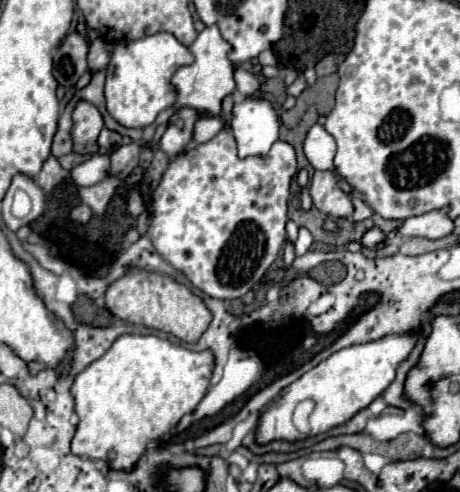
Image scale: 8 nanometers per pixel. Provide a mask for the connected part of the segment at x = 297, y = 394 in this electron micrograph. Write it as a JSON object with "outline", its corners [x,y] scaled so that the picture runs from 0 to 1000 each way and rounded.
{"outline":[[[841,681],[824,693],[807,693],[793,701],[763,701],[724,717],[720,726],[698,734],[689,746],[654,762],[646,774],[628,778],[589,819],[576,823],[563,848],[563,864],[554,872],[554,896],[563,904],[580,904],[589,896],[637,900],[637,896],[663,892],[633,860],[633,839],[641,823],[659,811],[685,815],[680,848],[693,848],[693,864],[680,868],[685,884],[711,880],[728,864],[754,860],[846,787],[846,778],[859,770],[863,742],[889,726],[902,693],[907,693],[902,681]]]}

